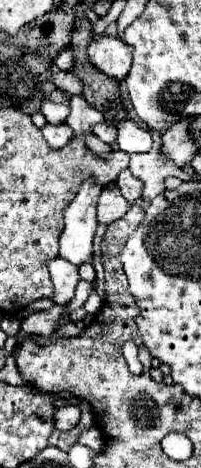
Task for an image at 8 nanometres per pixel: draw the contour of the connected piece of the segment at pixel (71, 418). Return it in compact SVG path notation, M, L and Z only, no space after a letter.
M65 405L55 411L55 425L59 431L69 431L79 423L81 409L79 405Z

